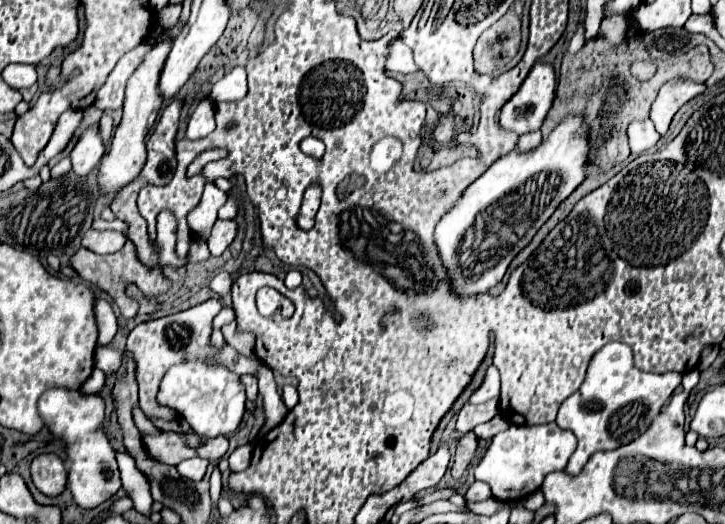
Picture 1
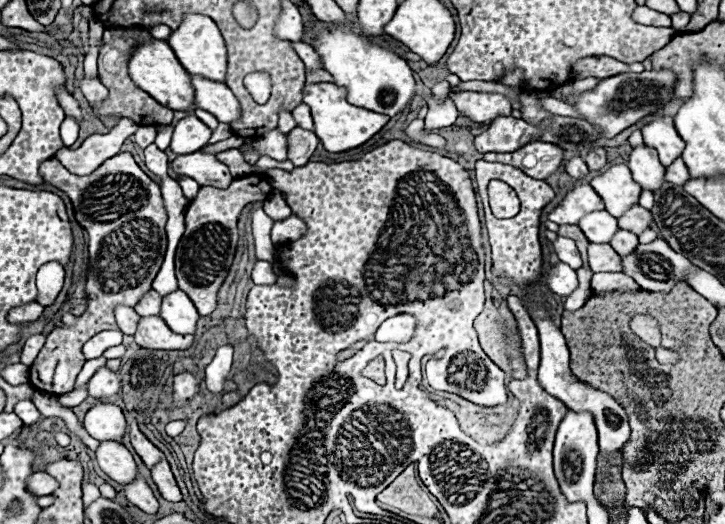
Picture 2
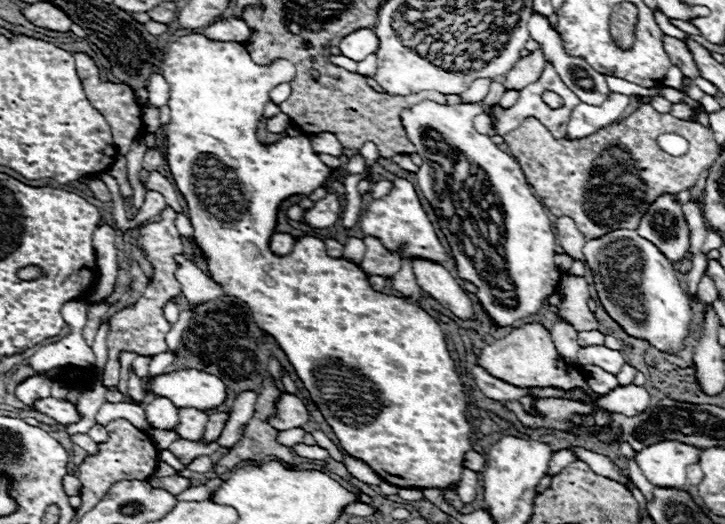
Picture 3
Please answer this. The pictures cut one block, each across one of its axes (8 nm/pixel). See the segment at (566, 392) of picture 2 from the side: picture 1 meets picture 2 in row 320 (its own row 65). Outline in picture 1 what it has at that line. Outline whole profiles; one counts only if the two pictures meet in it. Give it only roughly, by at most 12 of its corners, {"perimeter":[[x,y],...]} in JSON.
{"perimeter":[[536,62],[504,104],[500,124],[516,134],[540,130],[556,72]]}

